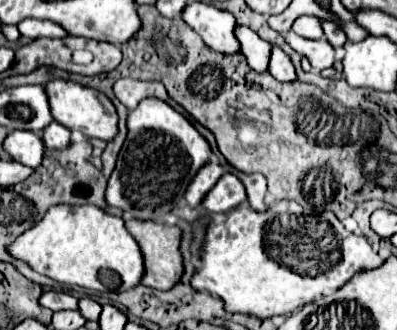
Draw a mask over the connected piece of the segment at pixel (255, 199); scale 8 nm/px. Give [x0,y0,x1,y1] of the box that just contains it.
[226,167,268,211]

